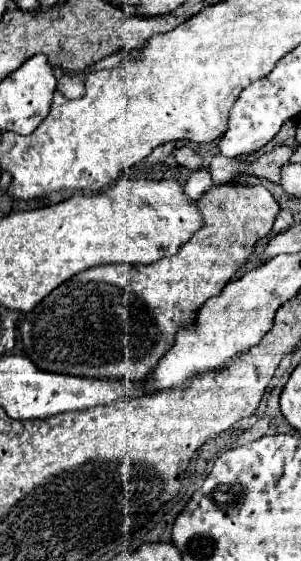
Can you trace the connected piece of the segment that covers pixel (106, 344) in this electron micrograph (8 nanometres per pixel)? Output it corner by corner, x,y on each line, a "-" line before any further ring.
217,185
213,189
209,189
201,199
199,199
199,211
203,213
205,225
179,249
177,255
155,261
151,265
123,265
123,263
113,263
113,265
99,265
99,267
91,267
87,271
77,273
75,277
71,277
69,281
65,281
63,285
59,285
53,293
49,293
35,309
31,309
25,317
23,323
19,327
21,331
21,339
27,351
27,357
31,357
31,361
35,361
35,365
43,371
49,373
71,373
77,377
109,377
109,379
119,379
119,377
127,377
127,381
145,381
147,373
151,373
151,369
155,369
155,365
159,363
159,357
163,357
163,353
167,353
167,349
171,349
171,345
175,343
175,333
179,331
179,325
187,325
187,321
191,321
191,317
205,305
207,299
219,295
219,291
223,291
223,287
235,277
235,273
247,263
247,259
253,253
253,247
259,239
267,237
275,215
279,213
279,203
273,199
273,195
269,193
269,189
261,187
261,185

